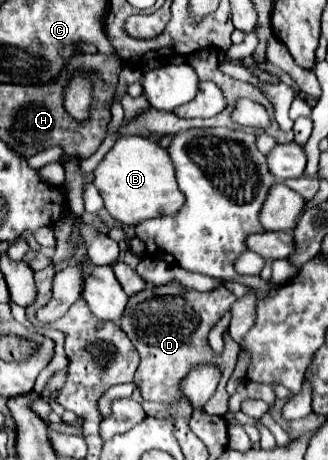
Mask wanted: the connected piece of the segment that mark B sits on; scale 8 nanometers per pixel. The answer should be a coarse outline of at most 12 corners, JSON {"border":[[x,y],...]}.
{"border":[[116,139],[94,169],[108,213],[126,225],[184,203],[166,149]]}

